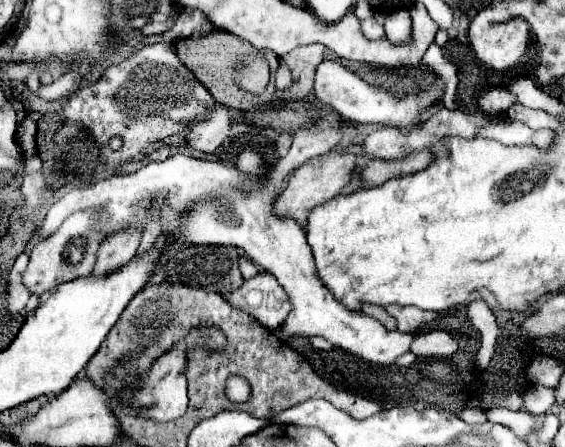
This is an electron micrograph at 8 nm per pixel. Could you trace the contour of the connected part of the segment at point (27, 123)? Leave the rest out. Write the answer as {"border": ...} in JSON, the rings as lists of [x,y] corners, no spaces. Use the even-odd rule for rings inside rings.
{"border":[[[32,112],[26,114],[26,118],[18,124],[16,140],[18,140],[18,146],[22,148],[24,158],[36,156],[36,152],[38,152],[38,148],[36,148],[36,118],[32,116]]]}

